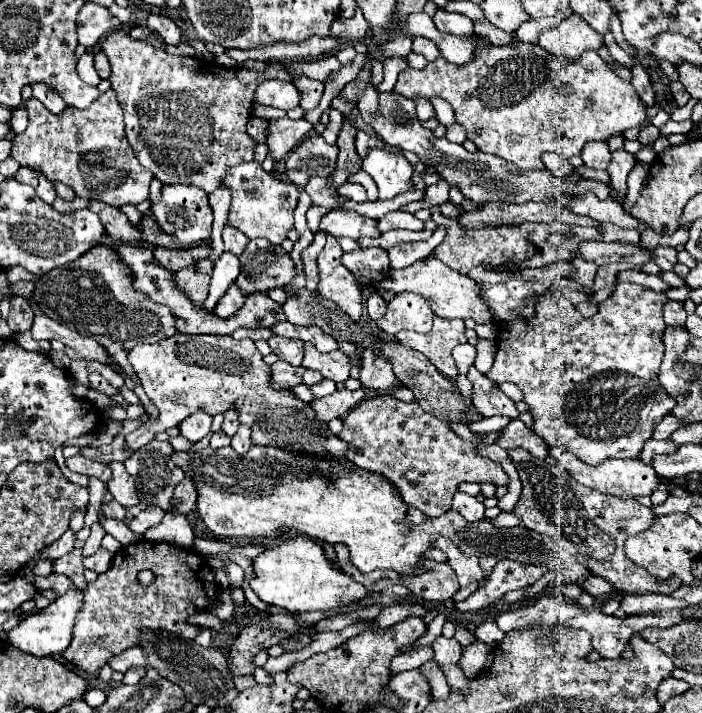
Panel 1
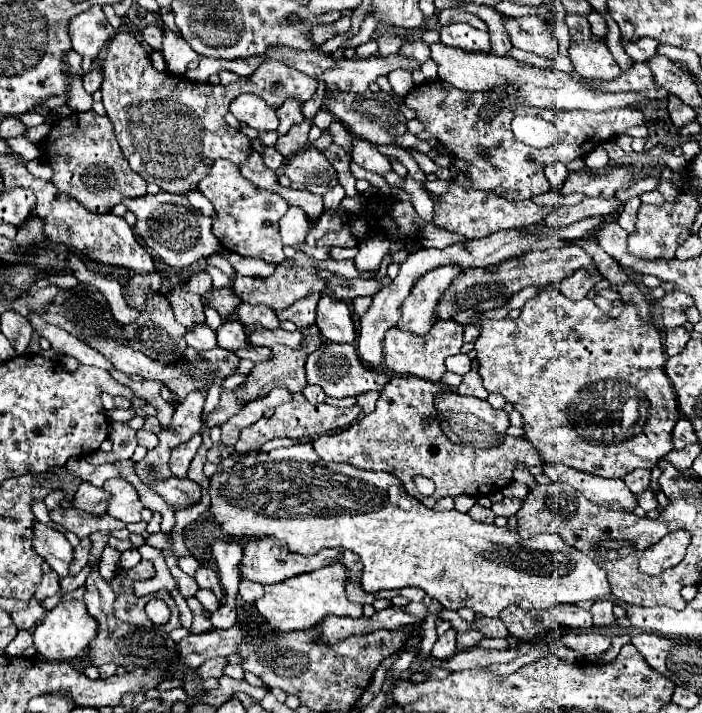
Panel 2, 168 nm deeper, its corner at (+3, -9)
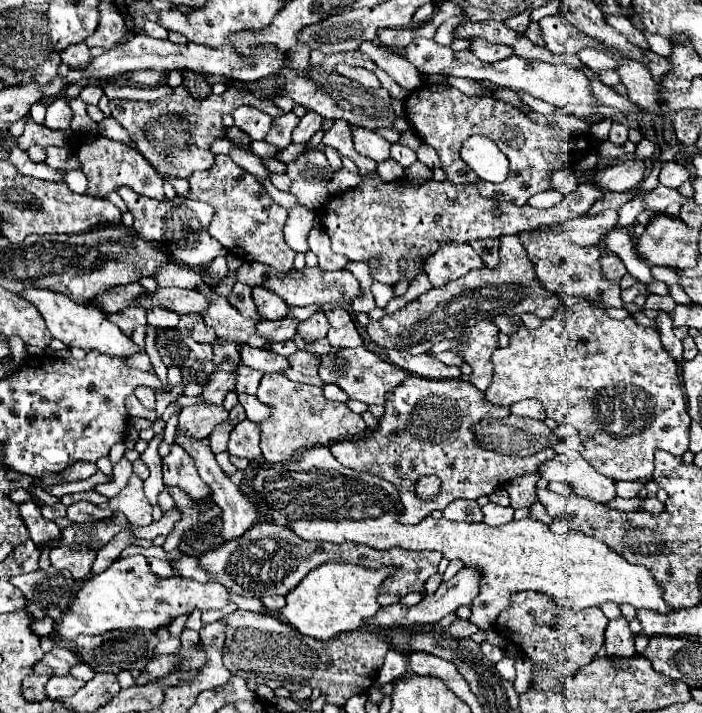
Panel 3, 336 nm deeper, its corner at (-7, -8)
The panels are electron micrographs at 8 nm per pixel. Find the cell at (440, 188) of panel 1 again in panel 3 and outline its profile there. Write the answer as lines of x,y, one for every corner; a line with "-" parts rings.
408,129
402,132
399,143
404,146
408,146
410,149
416,151
421,145
421,140
412,129

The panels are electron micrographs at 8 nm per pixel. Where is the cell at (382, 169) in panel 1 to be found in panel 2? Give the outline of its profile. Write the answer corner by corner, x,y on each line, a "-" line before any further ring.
358,139
352,143
352,161
378,175
392,169
388,157
382,155
372,143
368,143
364,139

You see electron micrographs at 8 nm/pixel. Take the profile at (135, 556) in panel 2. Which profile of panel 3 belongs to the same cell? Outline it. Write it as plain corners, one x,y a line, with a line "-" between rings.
142,554
130,556
130,558
120,558
116,560
106,572
96,574
92,578
88,578
84,582
84,586
78,590
72,606
62,614
62,620
58,622
56,630
62,638
66,640
76,640
80,634
104,634
110,630
156,630
160,626
168,626
176,616
180,614
190,614
194,608
198,610
222,610
228,604
228,592
222,584
218,582
196,582
196,580
188,580
188,578
180,578
180,576
172,576
172,578
158,578
146,558

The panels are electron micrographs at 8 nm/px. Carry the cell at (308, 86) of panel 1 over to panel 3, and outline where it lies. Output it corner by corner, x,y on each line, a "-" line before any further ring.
288,112
288,114
282,114
282,116
274,118
274,126
268,132
266,142
274,144
278,148
286,148
292,142
290,136
292,136
292,130
298,126
298,122
300,122
300,118
294,112

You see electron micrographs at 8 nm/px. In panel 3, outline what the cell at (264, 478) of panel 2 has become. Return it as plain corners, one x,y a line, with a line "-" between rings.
314,446
314,450
304,450
302,454
298,454
298,458
294,458
294,462
284,462
282,466
260,466
256,476
252,478
252,488
256,490
256,494
260,494
264,504
268,504
274,524
290,526
300,538
308,542
332,542
332,544
354,542
354,544
366,544
376,550
390,550
390,548
438,550
444,554
446,560
462,560
466,568
478,568
482,580
480,580
480,592
470,604
472,608
470,622
482,630
494,628
498,614
508,608
512,594
522,590
548,594
554,600
554,604
564,608
574,608
574,610
600,606
602,602
608,602
608,600
616,604
632,604
634,608
650,608
658,612
670,610
670,606
662,602
662,590
654,582
648,568
626,562
620,554
610,550
604,542
598,542
596,536
586,536
580,530
566,528
564,524
558,534
552,532
552,528
544,522
538,522
532,518
512,520
498,528
492,528
484,522
450,522
446,518
436,520
432,516
422,518
414,526
402,524
400,516
404,512
404,506
392,482
378,478
378,474
366,474
366,472
358,472
358,470
350,470
342,466
330,454
328,446

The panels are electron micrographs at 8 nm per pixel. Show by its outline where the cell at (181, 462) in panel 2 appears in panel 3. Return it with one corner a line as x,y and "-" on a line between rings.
174,444
172,452
164,458
162,472
164,472
164,484
180,486
194,500
204,498
204,496
210,494
210,488
198,476
196,466
194,466
190,454
182,446
178,446
178,444

